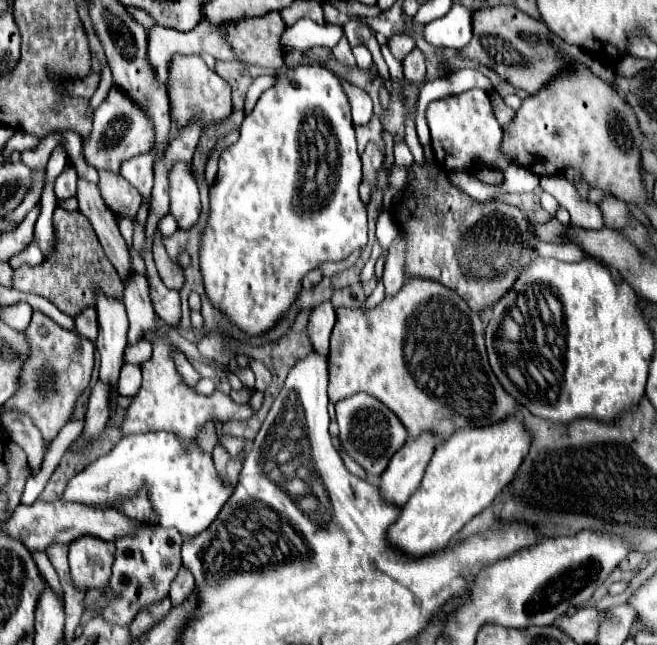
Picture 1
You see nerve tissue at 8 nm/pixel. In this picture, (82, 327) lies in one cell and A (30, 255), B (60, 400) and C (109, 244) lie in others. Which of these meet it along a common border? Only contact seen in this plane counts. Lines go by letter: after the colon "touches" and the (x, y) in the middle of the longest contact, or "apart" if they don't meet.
A: apart
B: touches (83, 336)
C: apart

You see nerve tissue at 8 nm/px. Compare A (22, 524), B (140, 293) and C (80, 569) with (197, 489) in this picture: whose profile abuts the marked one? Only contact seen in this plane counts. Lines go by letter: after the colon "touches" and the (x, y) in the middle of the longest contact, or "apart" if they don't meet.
A: touches (85, 504)
B: apart
C: apart

